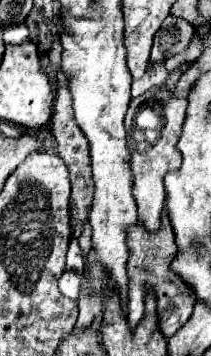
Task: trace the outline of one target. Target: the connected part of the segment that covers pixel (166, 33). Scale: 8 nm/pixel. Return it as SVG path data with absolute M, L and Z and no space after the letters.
M168 16L162 22L162 28L154 36L152 60L164 60L182 52L194 36L194 26L188 26L184 20Z

